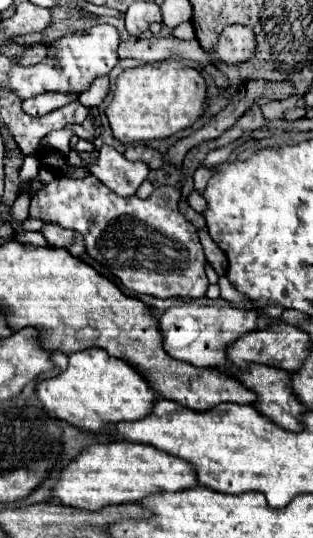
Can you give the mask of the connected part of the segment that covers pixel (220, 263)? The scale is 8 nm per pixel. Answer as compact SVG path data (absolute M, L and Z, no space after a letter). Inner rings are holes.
M207 229L198 231L200 242L203 241L203 249L206 260L212 265L219 276L223 276L227 271L227 259L225 254L212 241Z

